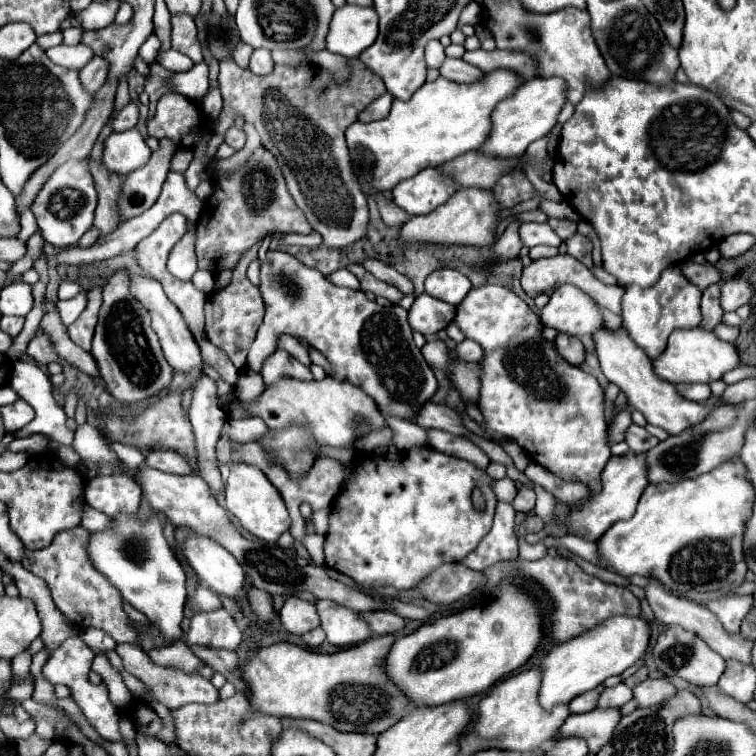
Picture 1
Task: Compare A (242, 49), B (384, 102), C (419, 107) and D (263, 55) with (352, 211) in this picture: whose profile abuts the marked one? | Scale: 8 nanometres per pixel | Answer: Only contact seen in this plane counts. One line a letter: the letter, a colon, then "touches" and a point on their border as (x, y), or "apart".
A: touches (238, 64)
B: touches (370, 103)
C: touches (346, 143)
D: touches (260, 74)

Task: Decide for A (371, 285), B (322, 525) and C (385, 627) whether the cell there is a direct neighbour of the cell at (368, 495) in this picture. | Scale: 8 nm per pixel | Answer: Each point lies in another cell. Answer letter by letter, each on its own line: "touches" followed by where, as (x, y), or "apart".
A: apart
B: touches (329, 520)
C: apart

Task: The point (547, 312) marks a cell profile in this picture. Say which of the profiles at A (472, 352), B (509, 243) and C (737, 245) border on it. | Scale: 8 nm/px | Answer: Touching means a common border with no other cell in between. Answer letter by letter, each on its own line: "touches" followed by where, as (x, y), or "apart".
A: apart
B: apart
C: apart

